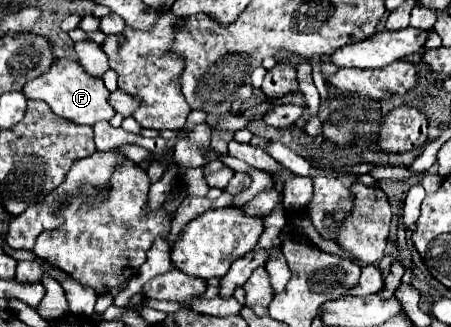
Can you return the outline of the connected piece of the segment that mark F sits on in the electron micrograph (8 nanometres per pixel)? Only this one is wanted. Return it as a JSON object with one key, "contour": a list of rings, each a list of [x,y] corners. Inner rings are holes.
{"contour":[[[66,58],[54,60],[50,70],[46,74],[38,76],[36,80],[30,80],[22,92],[30,100],[46,102],[54,110],[54,114],[58,114],[70,122],[76,122],[76,124],[92,126],[100,120],[110,120],[114,116],[114,110],[108,104],[110,92],[106,90],[104,82],[100,78],[90,78],[82,70],[82,66],[78,66],[78,62],[74,62],[74,60],[66,60]]]}

